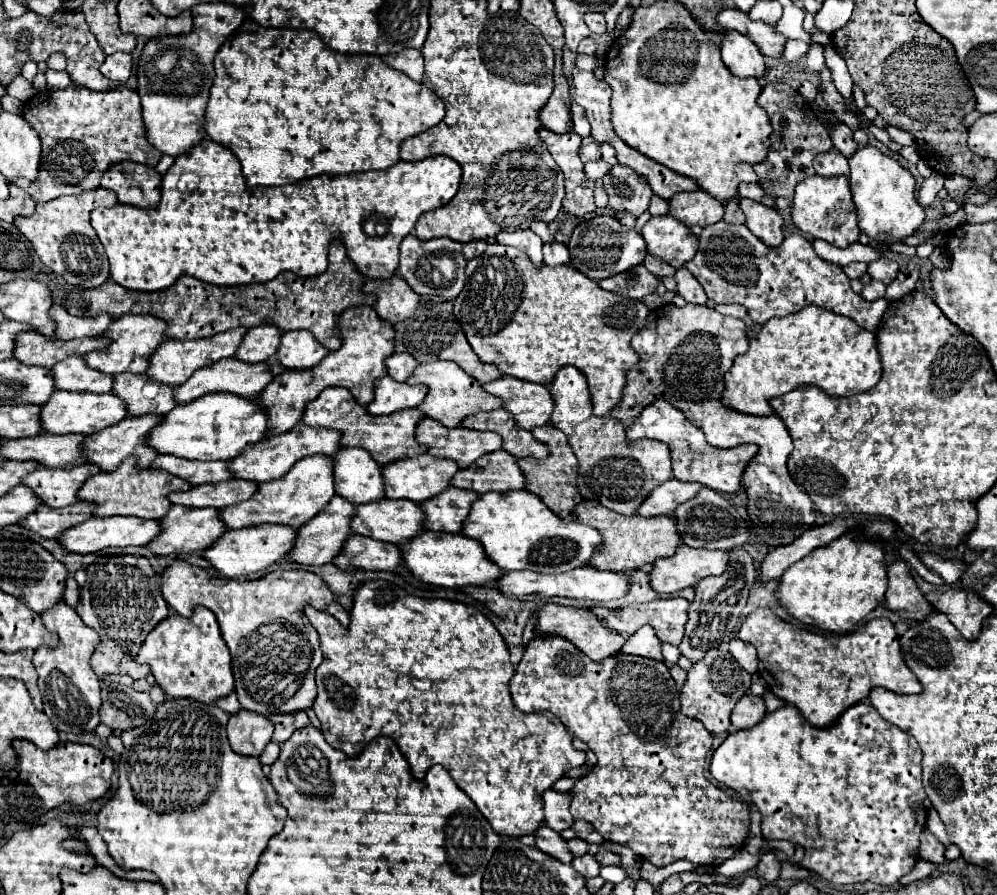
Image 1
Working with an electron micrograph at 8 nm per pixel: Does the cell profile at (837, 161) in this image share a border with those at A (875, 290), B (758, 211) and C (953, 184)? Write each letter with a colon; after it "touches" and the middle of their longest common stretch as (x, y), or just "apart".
A: apart
B: apart
C: apart

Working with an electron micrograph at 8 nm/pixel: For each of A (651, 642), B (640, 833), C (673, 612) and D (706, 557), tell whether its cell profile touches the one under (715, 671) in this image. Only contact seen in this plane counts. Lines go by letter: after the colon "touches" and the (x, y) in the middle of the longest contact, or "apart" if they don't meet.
A: apart
B: touches (690, 716)
C: apart
D: apart

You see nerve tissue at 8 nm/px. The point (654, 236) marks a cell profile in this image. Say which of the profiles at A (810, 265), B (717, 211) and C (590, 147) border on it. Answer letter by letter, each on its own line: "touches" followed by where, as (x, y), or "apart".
A: touches (695, 253)
B: touches (679, 220)
C: apart

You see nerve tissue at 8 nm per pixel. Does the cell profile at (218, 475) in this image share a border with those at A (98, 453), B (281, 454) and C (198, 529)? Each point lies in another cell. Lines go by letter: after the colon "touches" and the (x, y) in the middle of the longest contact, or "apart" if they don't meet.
A: touches (154, 460)
B: touches (230, 470)
C: apart

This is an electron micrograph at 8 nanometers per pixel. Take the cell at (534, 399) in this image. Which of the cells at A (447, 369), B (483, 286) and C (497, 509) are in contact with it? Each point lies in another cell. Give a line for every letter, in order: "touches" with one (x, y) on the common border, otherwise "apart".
A: touches (493, 394)
B: touches (525, 379)
C: apart

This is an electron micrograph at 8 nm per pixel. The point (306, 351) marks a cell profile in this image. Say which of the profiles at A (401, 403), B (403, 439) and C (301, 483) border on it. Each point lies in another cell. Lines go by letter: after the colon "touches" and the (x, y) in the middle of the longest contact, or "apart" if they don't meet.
A: apart
B: apart
C: apart

